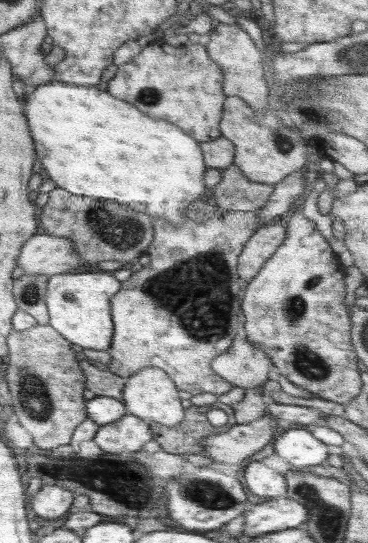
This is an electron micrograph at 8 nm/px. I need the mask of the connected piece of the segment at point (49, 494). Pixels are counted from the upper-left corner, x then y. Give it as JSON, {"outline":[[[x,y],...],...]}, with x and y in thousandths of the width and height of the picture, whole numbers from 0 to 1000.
{"outline":[[[117,893],[90,913],[82,932],[98,948],[125,958],[182,952],[185,937],[198,930],[201,908],[166,895]]]}

